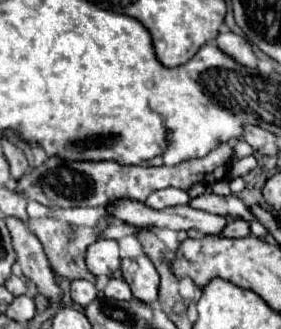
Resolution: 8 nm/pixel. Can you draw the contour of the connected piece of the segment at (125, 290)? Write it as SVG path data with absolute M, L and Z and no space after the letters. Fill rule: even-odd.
M114 277L104 287L104 295L108 299L116 299L116 301L130 301L132 299L132 293L130 293L128 283L124 279L114 279Z

